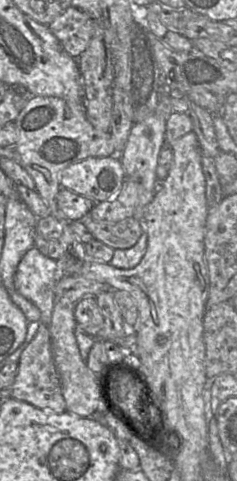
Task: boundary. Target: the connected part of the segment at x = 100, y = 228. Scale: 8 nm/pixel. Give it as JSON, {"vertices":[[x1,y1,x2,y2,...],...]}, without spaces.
{"vertices":[[89,215,79,219,93,236,113,249,127,249,134,246,143,233,141,222,129,217,118,222,93,220]]}

